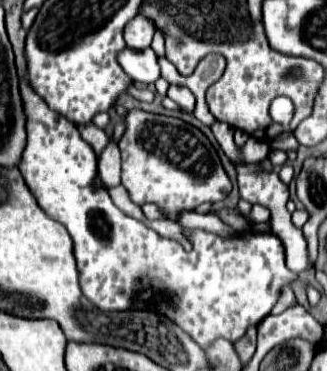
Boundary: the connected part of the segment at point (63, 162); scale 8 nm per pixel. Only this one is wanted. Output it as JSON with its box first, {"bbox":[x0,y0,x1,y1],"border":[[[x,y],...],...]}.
{"bbox":[19,83,299,349],"border":[[[21,83],[21,95],[27,113],[27,147],[23,151],[19,171],[41,209],[51,219],[67,227],[81,275],[81,291],[95,307],[101,311],[157,311],[167,319],[173,319],[173,323],[177,323],[199,347],[205,349],[217,339],[229,339],[233,343],[239,341],[251,325],[259,325],[271,313],[281,289],[299,281],[299,275],[287,269],[283,243],[273,233],[245,231],[235,237],[219,237],[203,229],[185,229],[185,235],[189,235],[189,241],[193,243],[193,251],[187,253],[177,245],[177,241],[157,235],[141,221],[119,211],[113,205],[109,191],[95,185],[97,155],[79,135],[79,129],[63,115],[51,111],[27,83]]]}

